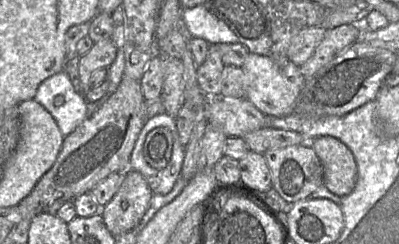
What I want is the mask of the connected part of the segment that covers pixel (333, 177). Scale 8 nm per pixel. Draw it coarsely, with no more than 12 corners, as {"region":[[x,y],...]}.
{"region":[[334,137],[310,141],[323,184],[343,198],[355,188],[357,164]]}

